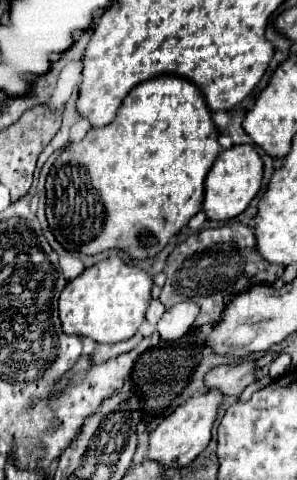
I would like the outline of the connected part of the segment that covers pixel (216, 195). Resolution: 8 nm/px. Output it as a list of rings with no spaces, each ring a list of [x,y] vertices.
[[[241,144],[233,146],[229,150],[223,150],[217,160],[213,162],[207,178],[205,178],[205,200],[203,200],[203,212],[209,220],[229,220],[239,216],[249,202],[257,196],[261,188],[263,178],[263,162],[253,146]]]

